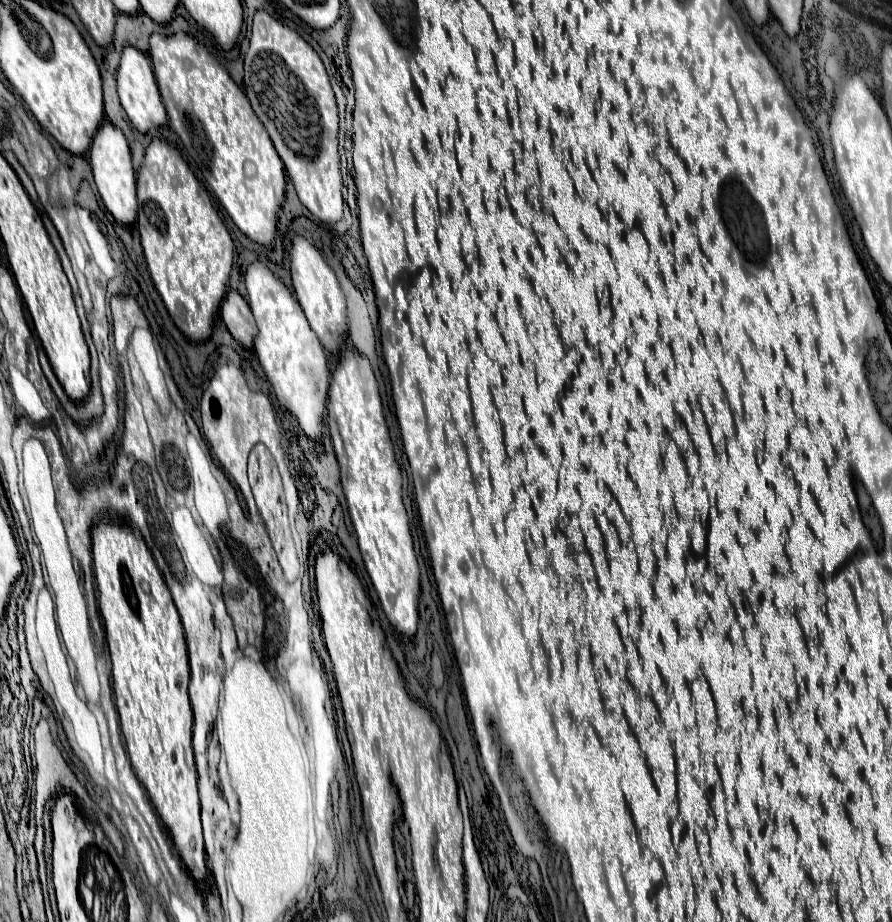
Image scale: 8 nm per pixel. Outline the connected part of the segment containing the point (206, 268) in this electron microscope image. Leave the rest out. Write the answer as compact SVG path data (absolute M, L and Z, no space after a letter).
M154 138L138 170L138 232L150 278L176 328L192 342L212 334L214 314L228 292L234 244L212 206L210 194L196 180L180 152Z

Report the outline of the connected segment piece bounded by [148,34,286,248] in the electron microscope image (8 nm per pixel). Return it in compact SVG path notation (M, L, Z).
M152 34L148 54L154 64L156 82L170 118L170 128L180 136L188 156L200 168L204 182L210 186L218 202L224 206L224 210L244 236L248 236L252 242L272 248L276 236L278 210L282 208L286 194L284 190L286 172L280 156L272 146L270 136L266 134L258 116L252 112L248 98L228 76L228 72L218 64L218 60L212 58L212 54L188 34L174 34L174 36Z

